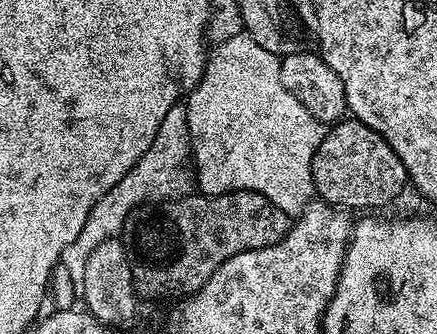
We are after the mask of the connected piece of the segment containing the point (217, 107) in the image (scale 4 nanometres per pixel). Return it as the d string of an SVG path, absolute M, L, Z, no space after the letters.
M242 30L229 41L217 44L209 52L206 68L193 89L185 96L188 133L194 154L196 187L204 195L223 195L229 191L255 191L272 201L291 217L302 214L315 198L312 181L312 157L320 149L327 128L280 81L282 60L268 53L252 35Z

